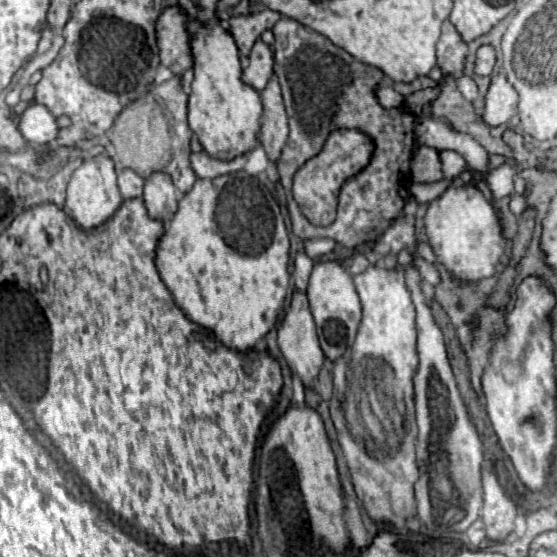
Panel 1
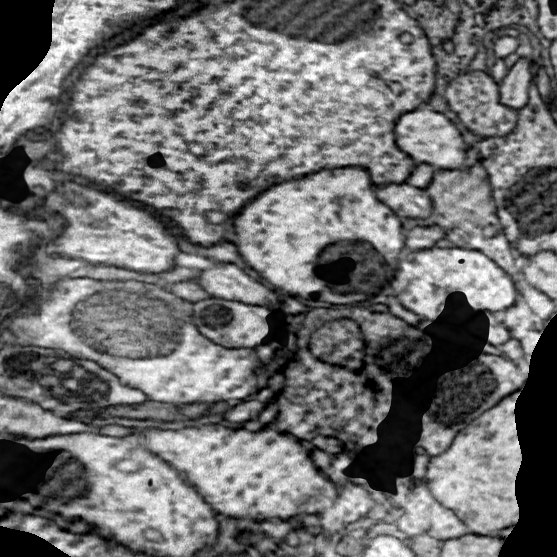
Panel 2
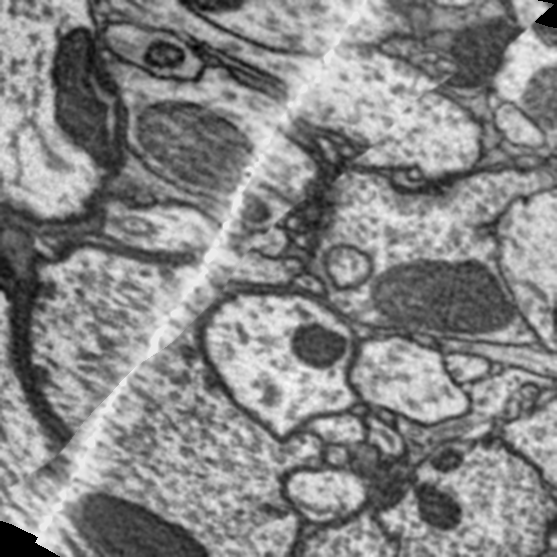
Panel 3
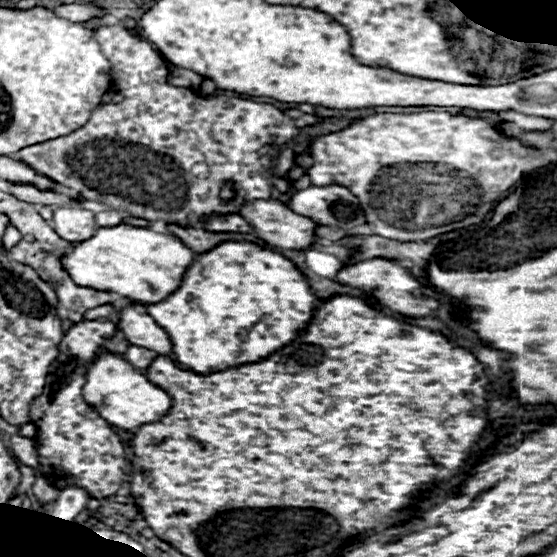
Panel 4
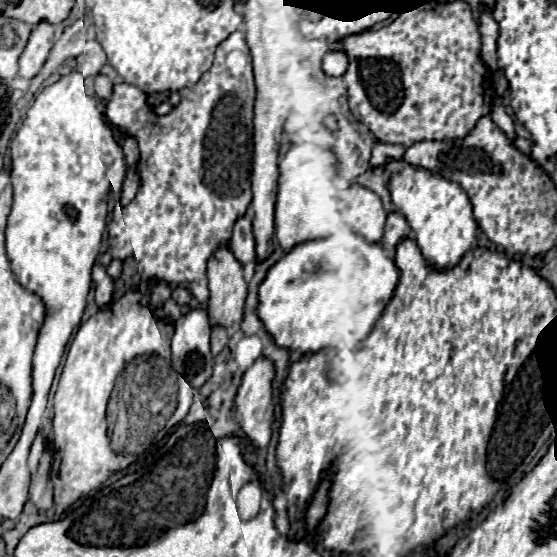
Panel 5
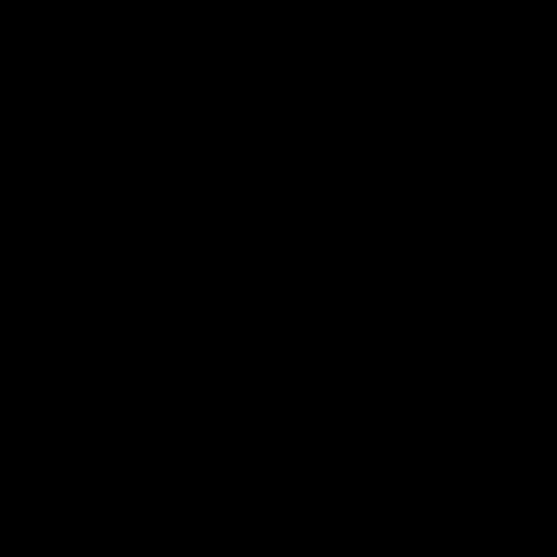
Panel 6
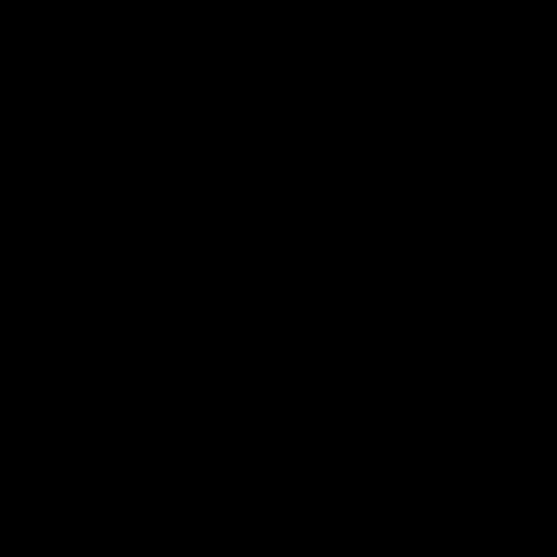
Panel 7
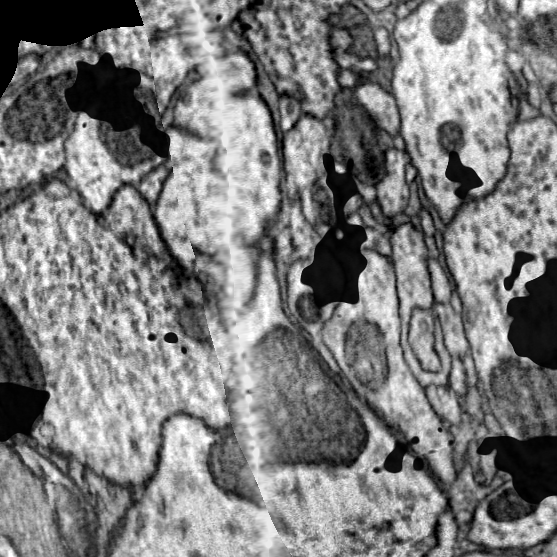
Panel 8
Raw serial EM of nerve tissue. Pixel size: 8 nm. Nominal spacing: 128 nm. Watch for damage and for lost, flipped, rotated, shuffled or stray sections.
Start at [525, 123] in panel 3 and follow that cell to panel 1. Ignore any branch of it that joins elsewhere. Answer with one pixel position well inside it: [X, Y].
[501, 103]

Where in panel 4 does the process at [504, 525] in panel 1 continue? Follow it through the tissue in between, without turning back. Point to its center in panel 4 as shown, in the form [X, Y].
[292, 53]

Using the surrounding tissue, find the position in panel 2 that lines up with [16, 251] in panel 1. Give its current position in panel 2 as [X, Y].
[393, 41]

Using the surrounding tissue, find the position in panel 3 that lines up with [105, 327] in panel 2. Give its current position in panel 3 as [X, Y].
[172, 128]

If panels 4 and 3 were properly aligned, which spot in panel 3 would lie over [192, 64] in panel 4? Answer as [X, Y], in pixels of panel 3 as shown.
[437, 171]

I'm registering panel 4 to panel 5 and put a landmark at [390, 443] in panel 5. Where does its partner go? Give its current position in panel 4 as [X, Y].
[339, 421]

